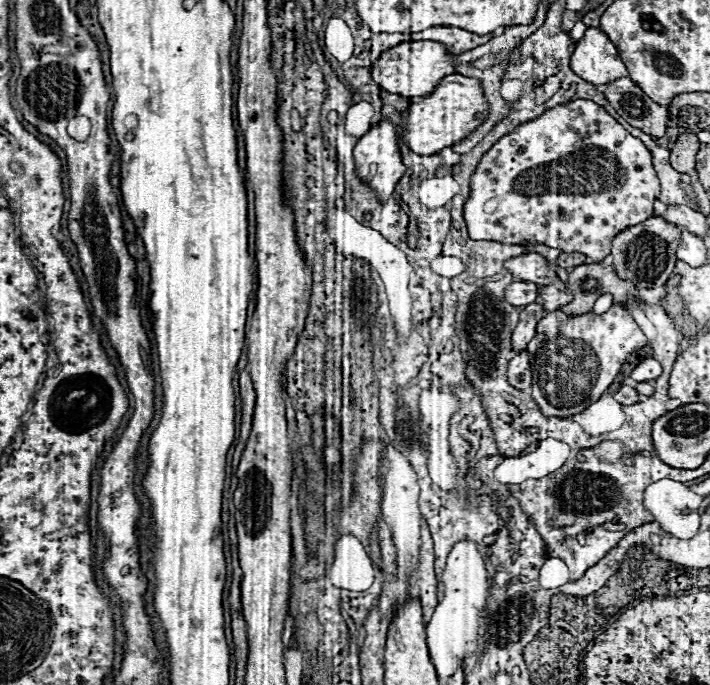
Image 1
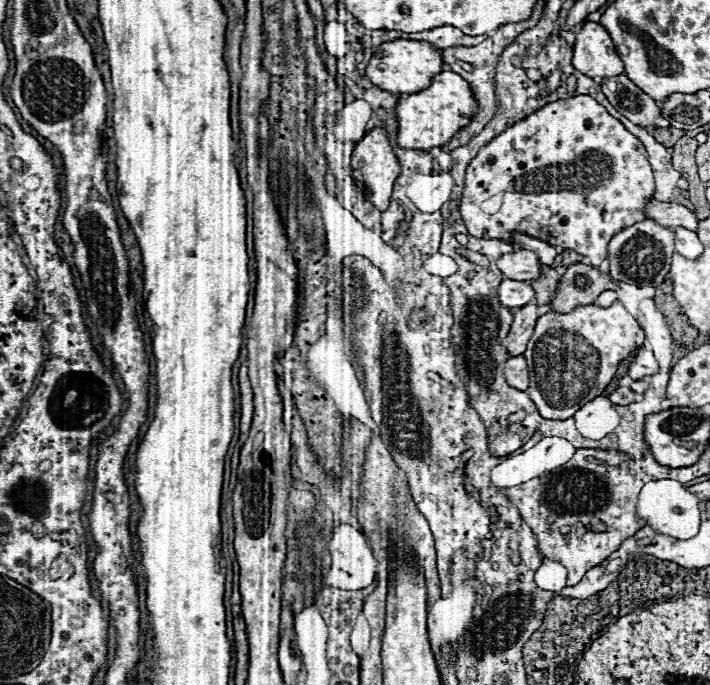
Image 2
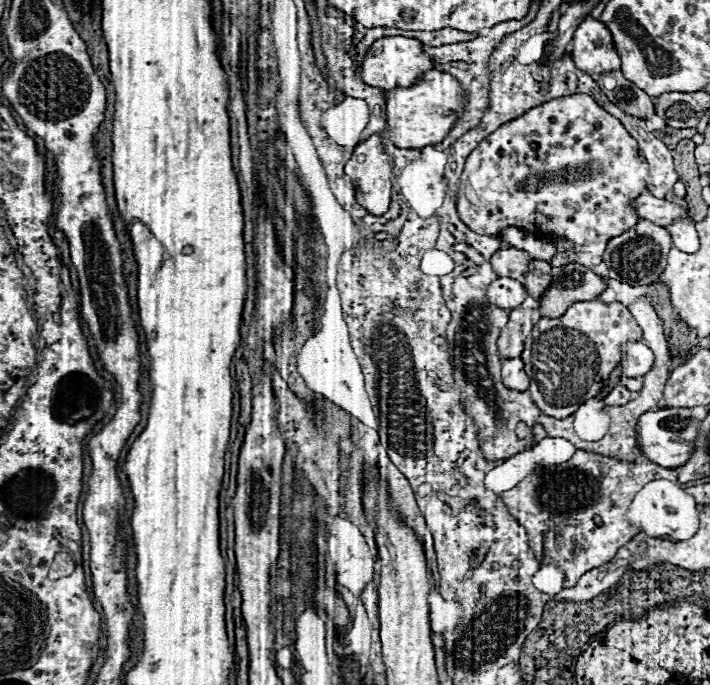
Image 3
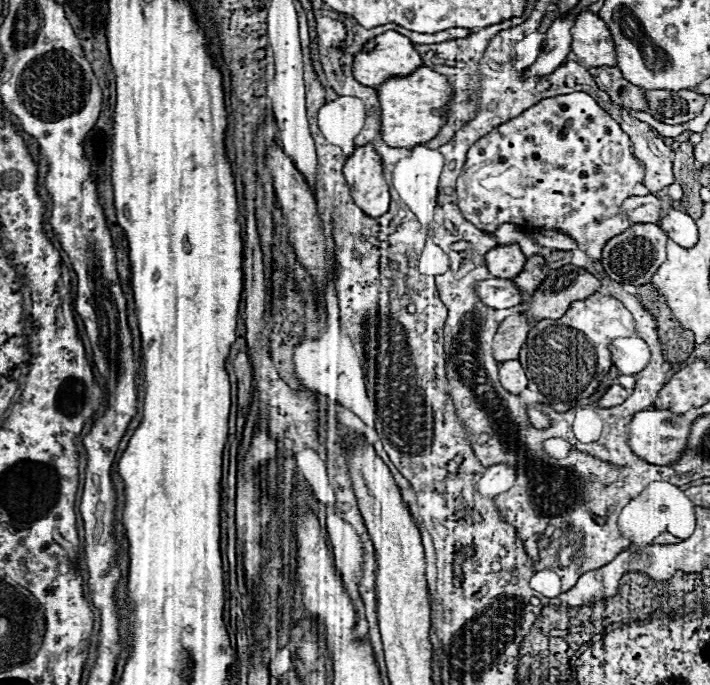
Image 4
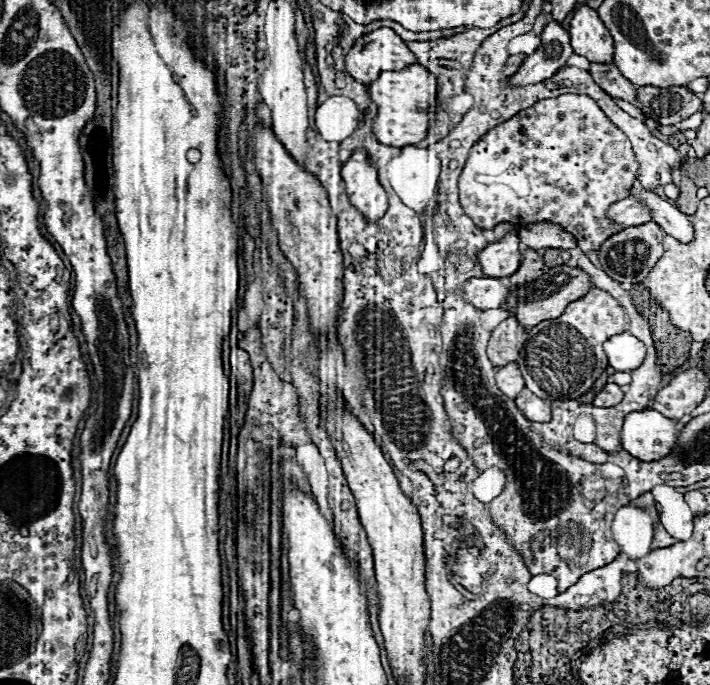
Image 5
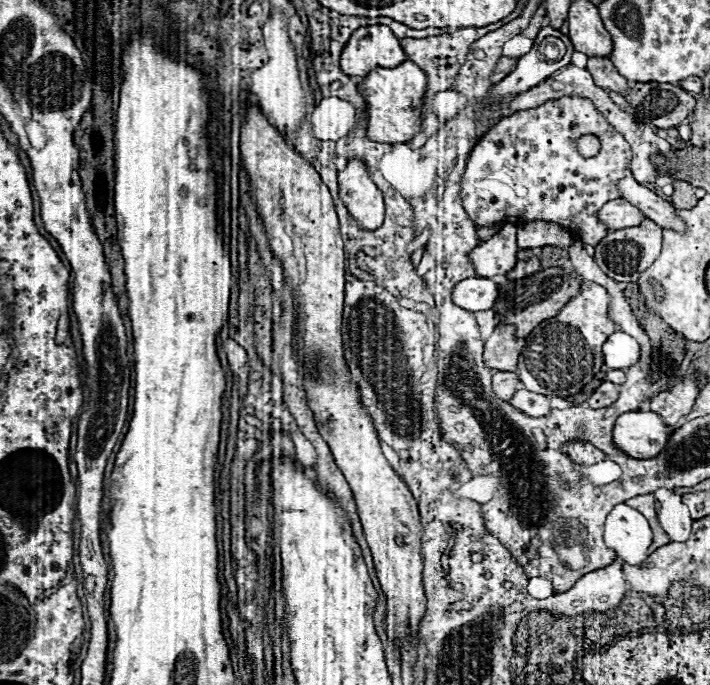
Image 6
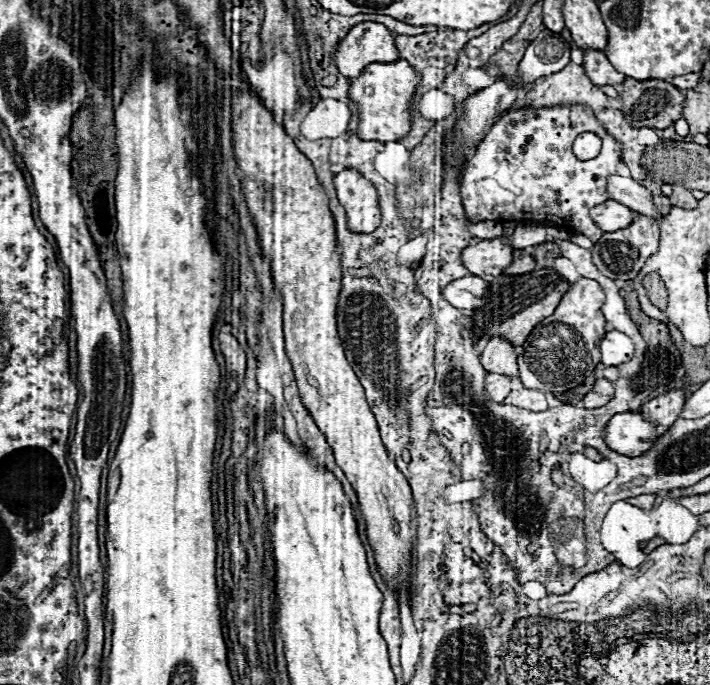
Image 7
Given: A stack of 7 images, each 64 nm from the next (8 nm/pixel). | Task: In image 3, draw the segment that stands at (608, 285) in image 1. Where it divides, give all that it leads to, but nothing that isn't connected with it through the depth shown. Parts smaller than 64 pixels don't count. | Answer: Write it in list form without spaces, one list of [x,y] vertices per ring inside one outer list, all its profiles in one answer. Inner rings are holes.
[[[566,264],[562,274],[556,274],[550,288],[540,300],[540,314],[560,318],[572,304],[594,300],[606,290],[606,282],[582,264]]]

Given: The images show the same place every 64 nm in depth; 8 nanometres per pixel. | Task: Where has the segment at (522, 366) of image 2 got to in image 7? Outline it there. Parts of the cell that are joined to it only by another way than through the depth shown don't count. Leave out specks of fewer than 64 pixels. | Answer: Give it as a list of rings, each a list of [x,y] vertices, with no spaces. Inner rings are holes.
[[[488,374],[486,390],[494,402],[504,402],[504,398],[510,394],[510,378],[504,374]]]

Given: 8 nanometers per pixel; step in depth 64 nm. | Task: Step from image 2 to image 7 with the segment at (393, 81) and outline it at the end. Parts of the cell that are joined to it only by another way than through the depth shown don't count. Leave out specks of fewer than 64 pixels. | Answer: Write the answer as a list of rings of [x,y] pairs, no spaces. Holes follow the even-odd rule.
[[[376,22],[356,24],[336,50],[336,66],[348,78],[360,76],[372,62],[390,64],[396,60],[400,60],[400,54],[390,30]]]

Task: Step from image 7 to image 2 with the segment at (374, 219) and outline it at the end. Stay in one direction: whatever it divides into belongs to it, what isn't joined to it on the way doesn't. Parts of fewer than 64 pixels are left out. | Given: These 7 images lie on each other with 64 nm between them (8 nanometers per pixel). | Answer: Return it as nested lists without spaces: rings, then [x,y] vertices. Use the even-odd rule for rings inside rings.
[[[374,128],[370,130],[364,140],[360,140],[360,144],[356,144],[354,154],[352,154],[352,178],[356,180],[358,186],[364,188],[366,198],[378,208],[378,210],[386,210],[390,204],[390,194],[392,194],[392,186],[394,180],[400,176],[402,166],[390,146],[390,138],[388,132],[384,128]]]

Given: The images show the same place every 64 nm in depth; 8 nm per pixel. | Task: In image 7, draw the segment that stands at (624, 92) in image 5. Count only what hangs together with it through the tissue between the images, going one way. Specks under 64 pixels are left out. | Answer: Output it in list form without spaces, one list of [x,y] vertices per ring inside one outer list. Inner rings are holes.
[[[586,50],[584,52],[584,70],[586,70],[588,78],[596,86],[622,84],[624,78],[626,78],[624,74],[620,74],[620,72],[614,70],[614,66],[604,56],[604,52],[596,52],[596,50]]]

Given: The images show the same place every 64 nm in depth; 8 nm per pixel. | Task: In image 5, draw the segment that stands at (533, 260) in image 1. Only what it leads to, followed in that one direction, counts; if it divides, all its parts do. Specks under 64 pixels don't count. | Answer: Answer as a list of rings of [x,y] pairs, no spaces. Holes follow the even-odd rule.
[[[508,234],[502,242],[488,244],[482,252],[478,252],[478,262],[482,270],[490,278],[504,278],[512,276],[516,268],[520,268],[520,250],[518,250],[518,236]]]

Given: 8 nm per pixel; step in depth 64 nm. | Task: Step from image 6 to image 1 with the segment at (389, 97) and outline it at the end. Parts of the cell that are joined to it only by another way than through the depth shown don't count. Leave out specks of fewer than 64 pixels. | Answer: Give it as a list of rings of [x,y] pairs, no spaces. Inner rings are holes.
[[[462,74],[444,76],[436,86],[436,90],[424,96],[422,102],[410,102],[406,110],[404,142],[406,146],[410,146],[410,150],[418,154],[424,154],[424,156],[438,154],[440,150],[464,140],[468,132],[476,130],[486,120],[484,118],[486,112],[488,112],[488,100],[484,96],[480,80],[462,76]]]

